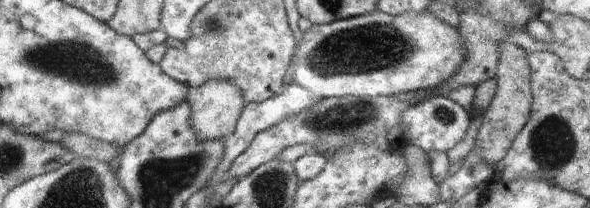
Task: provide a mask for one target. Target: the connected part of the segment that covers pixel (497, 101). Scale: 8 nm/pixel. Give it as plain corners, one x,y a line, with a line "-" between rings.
507,41
500,43
495,78
497,79
496,93
482,115
482,124
474,145
474,149
482,155
482,159
486,159
486,163
492,165
496,165
506,156
530,116
530,105
532,105
530,67
522,47

